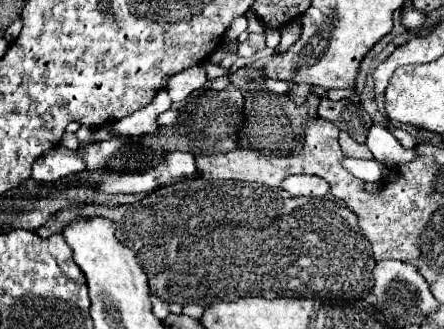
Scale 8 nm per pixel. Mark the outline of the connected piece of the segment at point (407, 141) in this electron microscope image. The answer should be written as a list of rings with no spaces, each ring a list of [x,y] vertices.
[[[390,127],[388,130],[396,138],[398,138],[400,142],[402,142],[402,146],[405,147],[405,149],[411,149],[411,147],[415,147],[415,145],[417,145],[417,141],[415,141],[415,139],[413,139],[413,137],[411,137],[411,134],[408,132],[395,127]]]

